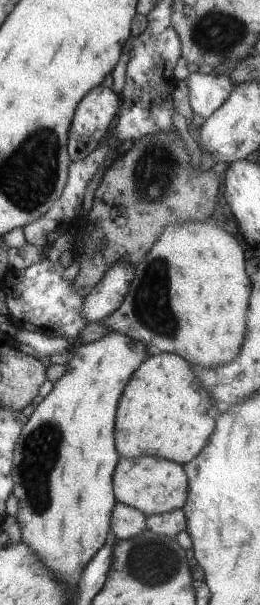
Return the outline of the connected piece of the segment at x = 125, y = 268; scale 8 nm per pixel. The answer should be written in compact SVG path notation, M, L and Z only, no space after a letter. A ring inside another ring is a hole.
M118 260L82 299L80 316L87 322L101 321L121 305L134 276L134 265Z

